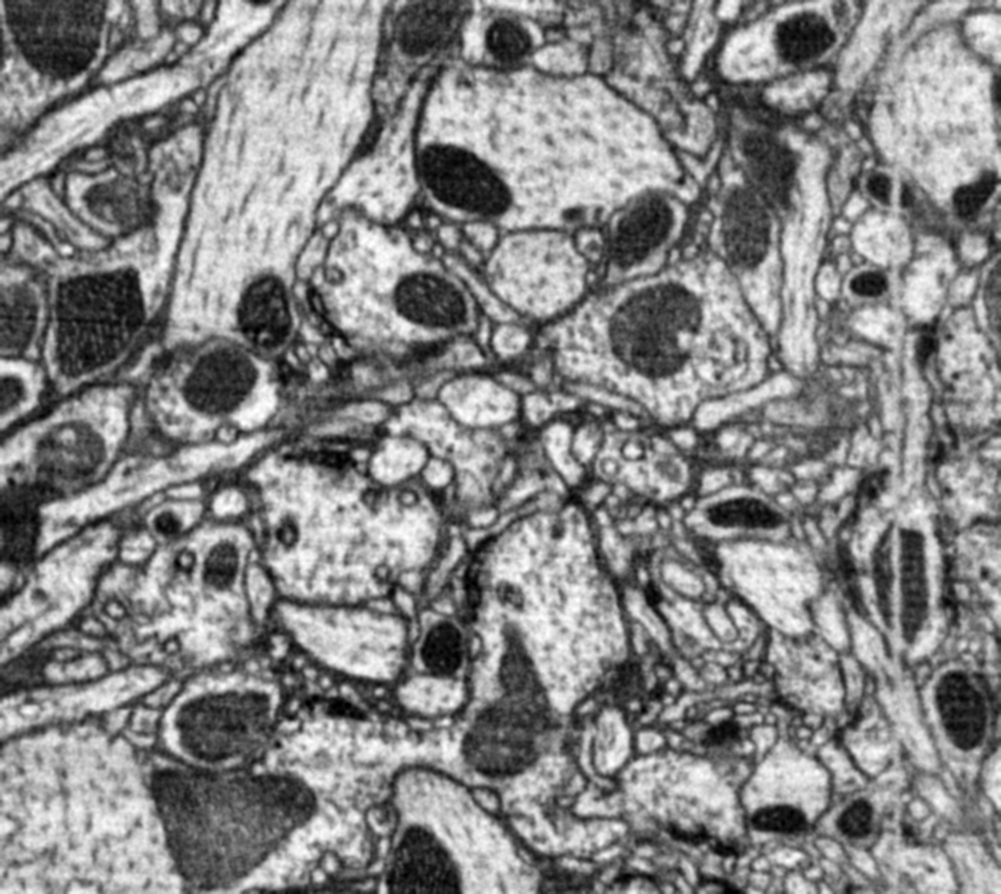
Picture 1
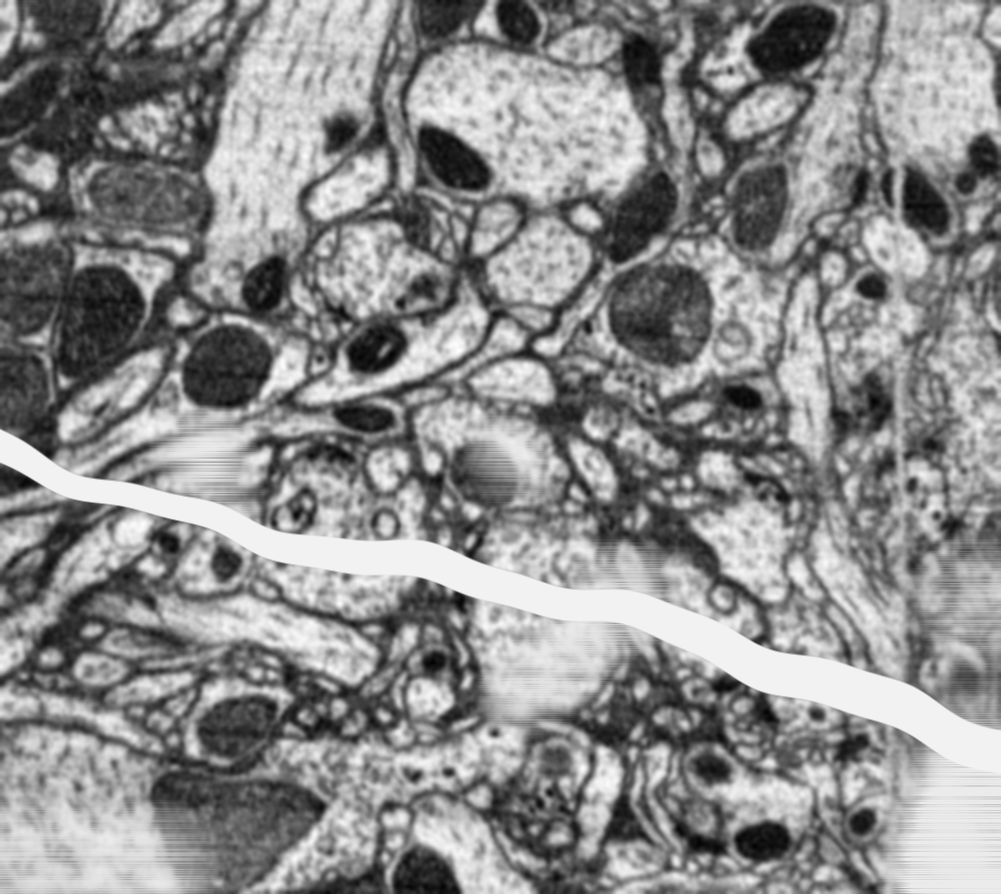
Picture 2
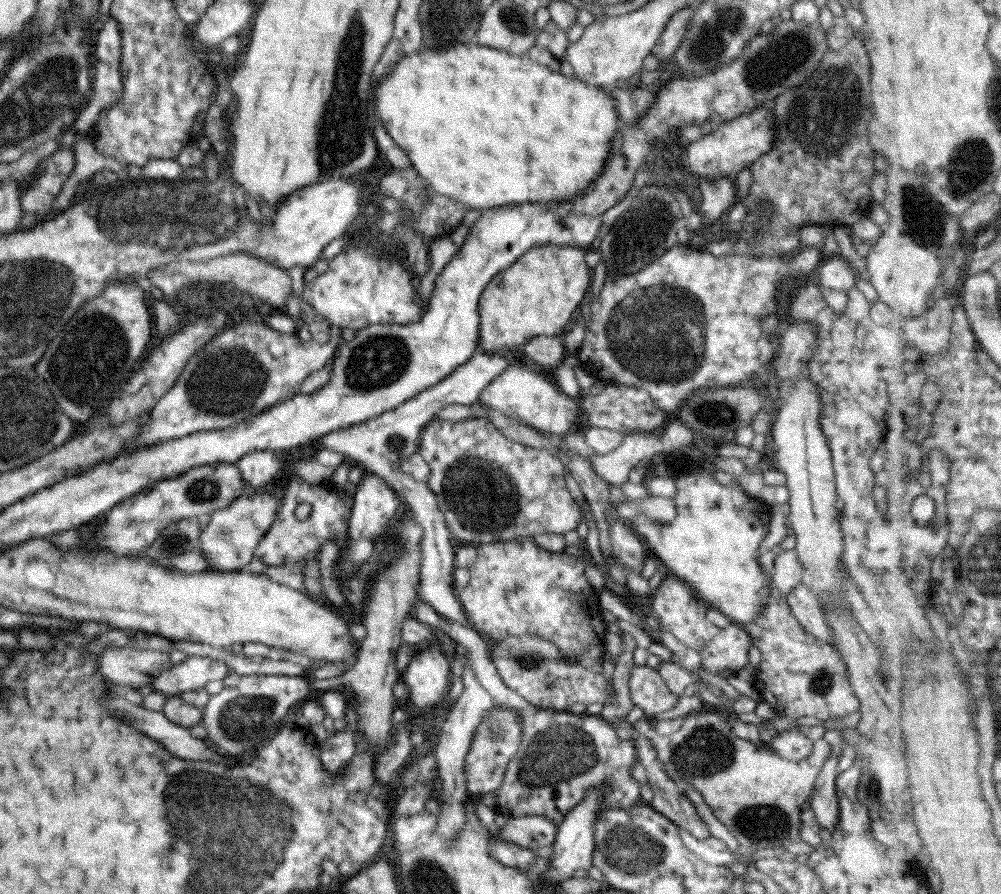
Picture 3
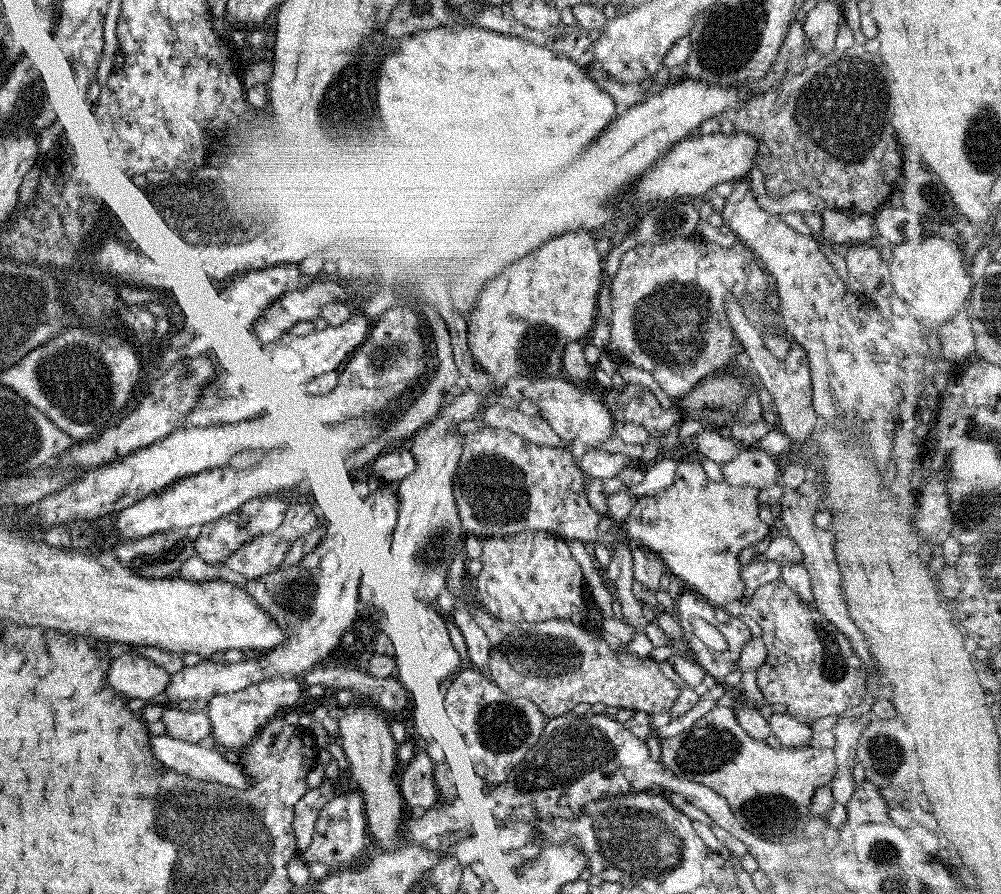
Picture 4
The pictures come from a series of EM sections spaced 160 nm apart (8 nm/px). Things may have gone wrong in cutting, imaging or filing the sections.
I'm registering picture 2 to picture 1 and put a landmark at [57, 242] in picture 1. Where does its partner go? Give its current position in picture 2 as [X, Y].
[62, 224]

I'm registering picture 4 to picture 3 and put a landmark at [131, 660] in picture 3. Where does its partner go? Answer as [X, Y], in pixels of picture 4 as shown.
[111, 672]

